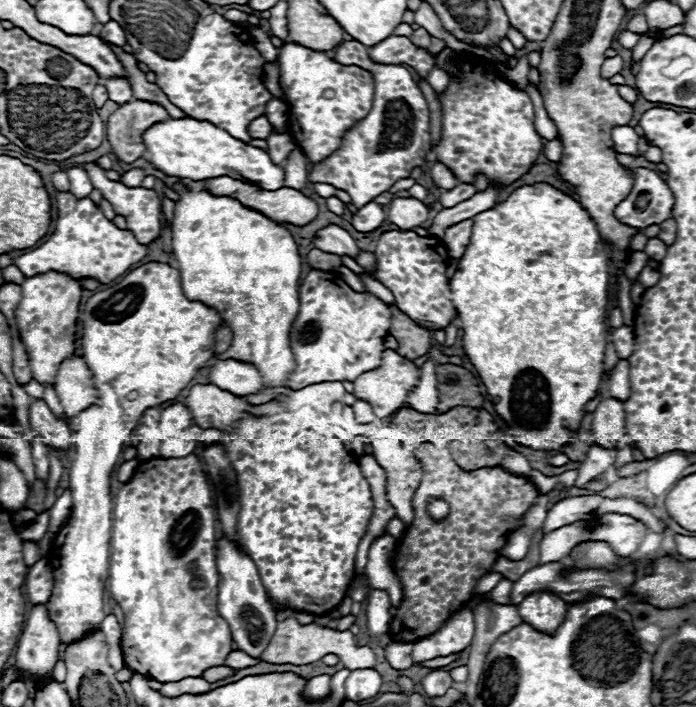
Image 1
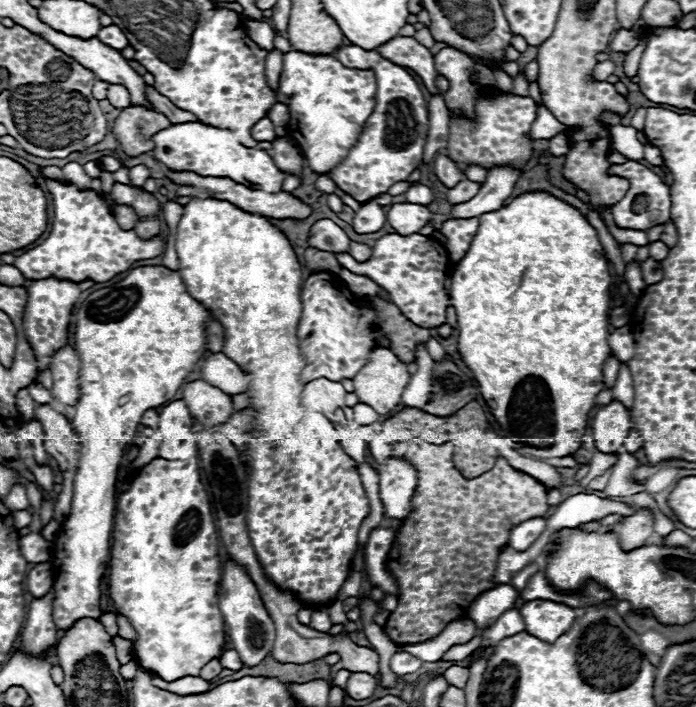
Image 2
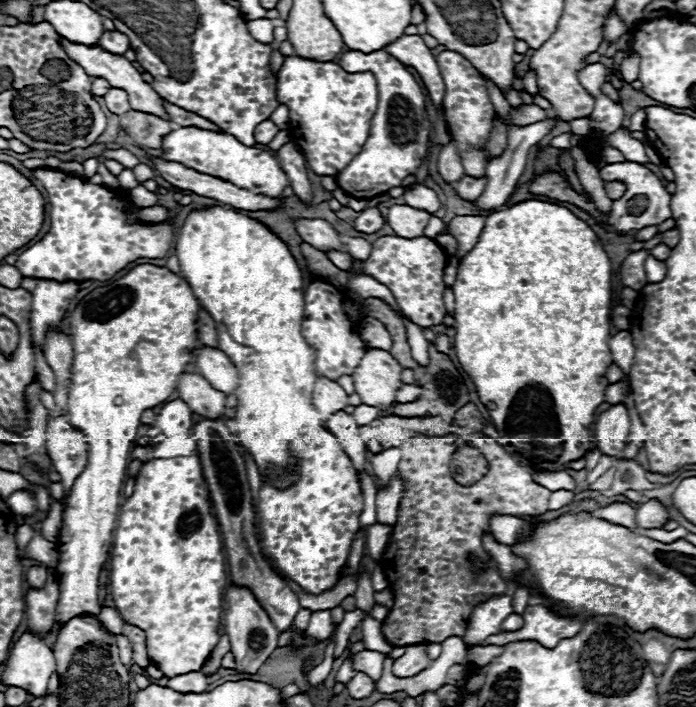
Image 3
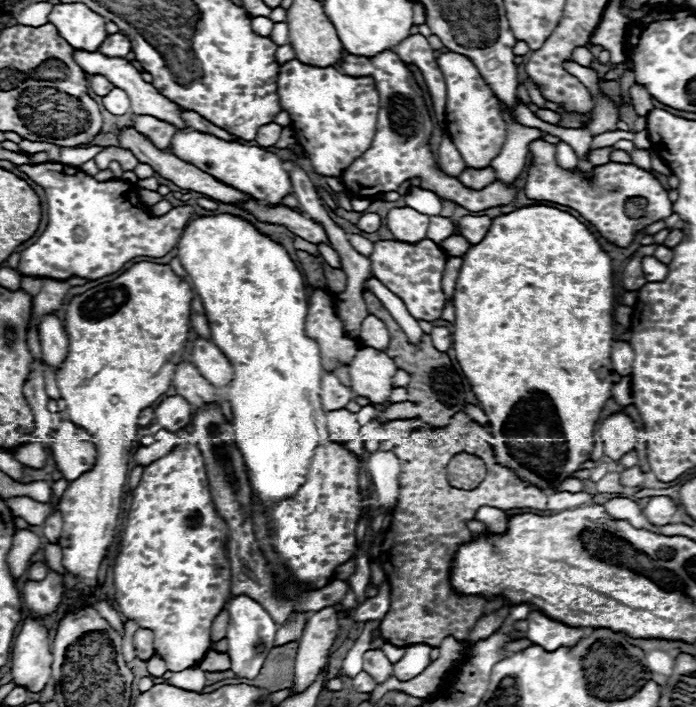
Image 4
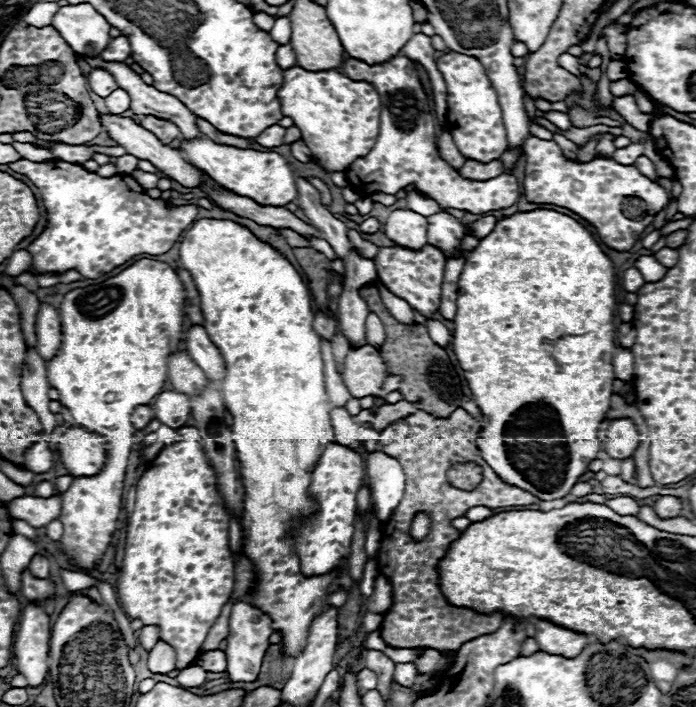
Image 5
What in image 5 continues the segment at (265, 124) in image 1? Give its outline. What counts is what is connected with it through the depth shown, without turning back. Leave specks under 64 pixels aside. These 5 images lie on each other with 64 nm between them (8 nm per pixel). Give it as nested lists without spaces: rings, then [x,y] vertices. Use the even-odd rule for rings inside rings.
[[[270,126],[268,130],[264,130],[264,134],[260,134],[256,138],[256,142],[260,146],[266,146],[266,148],[272,148],[272,146],[282,146],[284,144],[284,136],[286,136],[286,128],[282,126]]]

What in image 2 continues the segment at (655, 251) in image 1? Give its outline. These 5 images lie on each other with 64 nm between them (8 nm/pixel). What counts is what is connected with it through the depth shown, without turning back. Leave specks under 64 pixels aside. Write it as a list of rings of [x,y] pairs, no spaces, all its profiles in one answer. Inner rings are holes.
[[[650,242],[650,258],[654,258],[654,260],[664,260],[666,256],[668,256],[668,252],[670,252],[670,248],[664,244],[664,242]]]

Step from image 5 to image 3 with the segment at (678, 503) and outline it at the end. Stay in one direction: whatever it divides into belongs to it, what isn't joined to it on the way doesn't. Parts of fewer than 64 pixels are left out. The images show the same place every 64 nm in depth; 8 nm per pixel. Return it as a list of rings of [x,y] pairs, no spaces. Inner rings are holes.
[[[648,500],[638,508],[636,514],[642,528],[660,528],[670,520],[666,506],[660,500]]]

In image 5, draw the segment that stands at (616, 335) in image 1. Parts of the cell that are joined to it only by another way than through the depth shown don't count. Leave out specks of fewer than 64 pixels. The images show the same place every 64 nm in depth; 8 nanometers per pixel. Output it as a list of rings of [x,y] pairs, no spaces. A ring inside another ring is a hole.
[[[618,348],[616,350],[616,358],[614,358],[614,370],[616,370],[616,378],[618,380],[632,380],[634,376],[634,356],[630,350],[624,350],[624,348]]]

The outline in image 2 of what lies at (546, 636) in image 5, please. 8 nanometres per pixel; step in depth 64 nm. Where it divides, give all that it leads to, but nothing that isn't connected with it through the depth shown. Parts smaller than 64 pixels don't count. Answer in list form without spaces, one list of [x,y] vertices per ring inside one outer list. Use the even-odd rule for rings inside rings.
[[[530,600],[520,608],[520,614],[526,632],[548,644],[554,644],[556,638],[566,634],[578,616],[574,608],[550,600]],[[475,636],[471,641],[464,645],[457,645],[452,647],[441,659],[441,661],[461,661],[468,657],[473,651],[475,651],[480,644],[482,639],[479,636]]]

